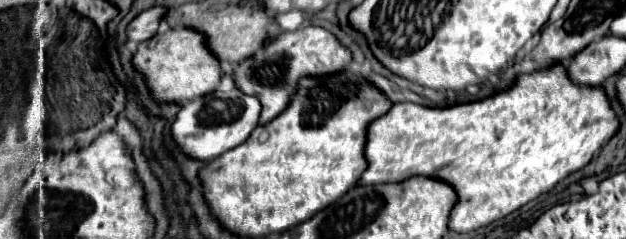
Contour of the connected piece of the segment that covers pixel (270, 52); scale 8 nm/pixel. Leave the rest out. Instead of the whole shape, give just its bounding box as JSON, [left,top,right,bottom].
[234,26,352,124]

